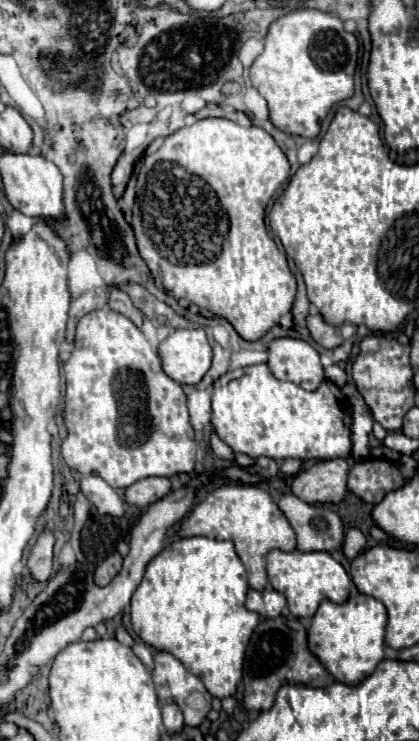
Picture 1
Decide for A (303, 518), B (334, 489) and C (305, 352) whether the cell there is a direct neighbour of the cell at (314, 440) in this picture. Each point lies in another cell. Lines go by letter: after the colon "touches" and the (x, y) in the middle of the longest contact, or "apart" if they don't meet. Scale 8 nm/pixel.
A: apart
B: touches (331, 458)
C: touches (292, 382)

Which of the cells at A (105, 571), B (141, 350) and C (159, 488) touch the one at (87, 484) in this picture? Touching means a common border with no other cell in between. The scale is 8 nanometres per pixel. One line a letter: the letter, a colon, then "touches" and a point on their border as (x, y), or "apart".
A: apart
B: touches (103, 480)
C: touches (124, 501)

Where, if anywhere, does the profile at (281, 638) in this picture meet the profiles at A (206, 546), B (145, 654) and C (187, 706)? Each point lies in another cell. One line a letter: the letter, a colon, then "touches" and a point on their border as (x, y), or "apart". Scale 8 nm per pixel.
A: touches (246, 649)
B: apart
C: apart

